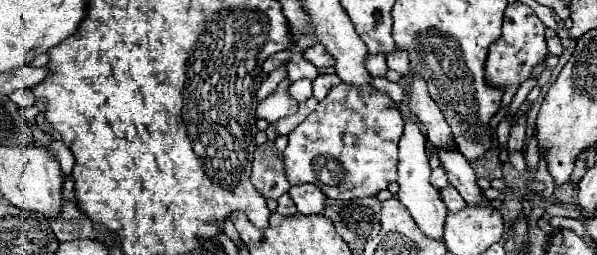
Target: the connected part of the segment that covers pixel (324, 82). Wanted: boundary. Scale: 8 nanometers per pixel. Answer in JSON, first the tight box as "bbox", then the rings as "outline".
{"bbox":[314,75,340,101],"outline":[[[318,75],[316,79],[314,79],[314,97],[318,99],[318,101],[322,101],[326,95],[328,95],[328,91],[332,89],[332,87],[336,87],[340,83],[340,77],[338,75]]]}

